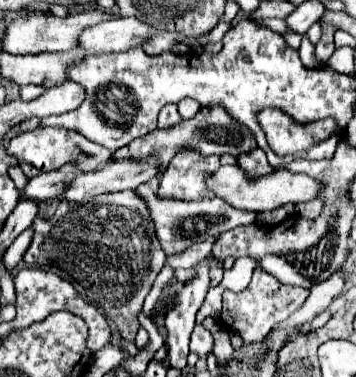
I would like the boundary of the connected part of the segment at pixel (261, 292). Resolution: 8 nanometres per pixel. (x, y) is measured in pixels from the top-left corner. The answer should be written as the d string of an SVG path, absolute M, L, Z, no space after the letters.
M256 268L252 282L248 284L246 290L242 292L226 290L224 292L224 324L234 328L242 336L244 344L258 344L276 324L284 322L292 312L302 308L308 294L310 290L296 288L296 286L284 286L270 274Z

